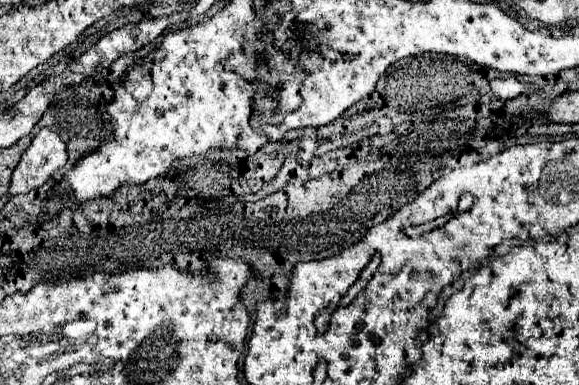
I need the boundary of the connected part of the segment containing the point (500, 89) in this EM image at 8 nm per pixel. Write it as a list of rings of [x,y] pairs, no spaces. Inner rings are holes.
[[[508,77],[508,79],[492,79],[490,81],[492,91],[498,95],[498,99],[512,99],[528,89],[532,89],[532,85],[522,85],[516,77]]]

